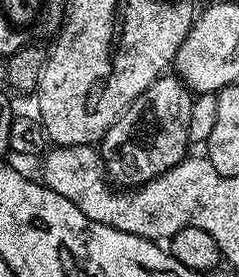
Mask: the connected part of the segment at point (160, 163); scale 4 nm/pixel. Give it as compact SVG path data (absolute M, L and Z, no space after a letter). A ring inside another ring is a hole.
M165 73L110 125L100 140L98 150L104 163L104 173L115 186L135 189L169 171L189 154L188 130L193 96L188 86L175 74Z

